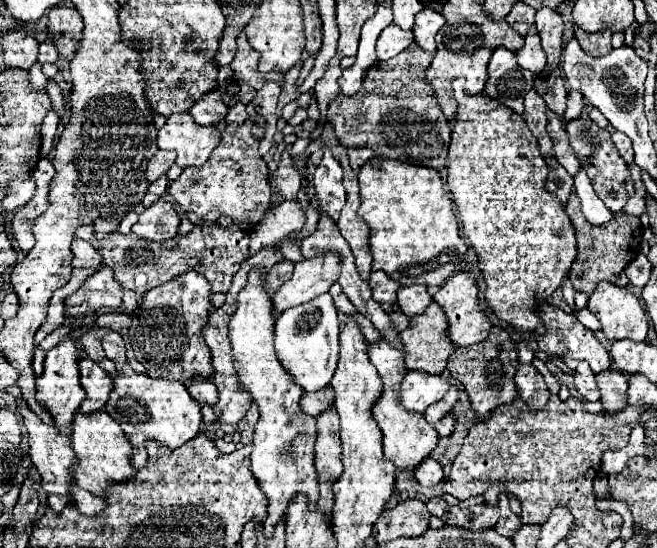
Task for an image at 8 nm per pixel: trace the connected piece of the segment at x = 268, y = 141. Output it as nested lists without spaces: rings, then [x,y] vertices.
[[[273,81],[265,83],[265,87],[261,91],[257,91],[255,99],[251,101],[255,111],[267,121],[267,127],[265,127],[265,137],[261,139],[259,143],[259,155],[265,157],[265,153],[271,149],[273,145],[273,135],[275,135],[275,123],[277,123],[277,99],[279,99],[279,93],[281,93],[281,87]]]

